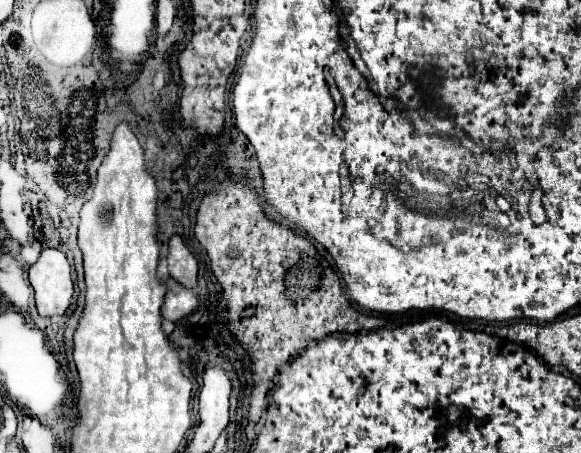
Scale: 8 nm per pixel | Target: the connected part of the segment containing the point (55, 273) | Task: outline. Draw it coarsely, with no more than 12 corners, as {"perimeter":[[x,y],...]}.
{"perimeter":[[45,248],[29,268],[41,316],[63,316],[75,288],[69,260]]}

